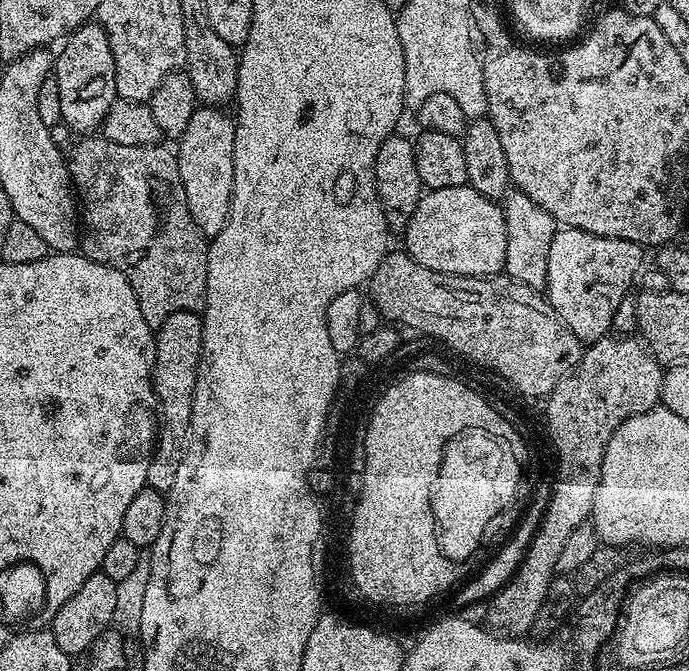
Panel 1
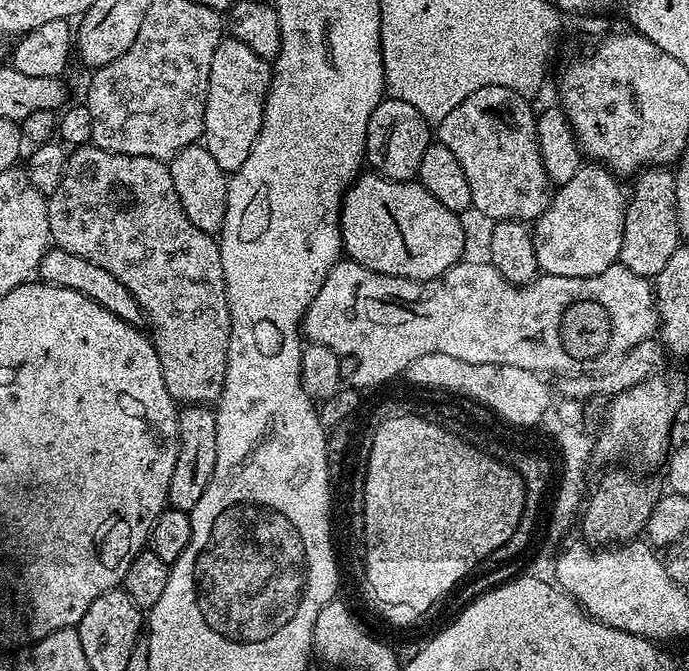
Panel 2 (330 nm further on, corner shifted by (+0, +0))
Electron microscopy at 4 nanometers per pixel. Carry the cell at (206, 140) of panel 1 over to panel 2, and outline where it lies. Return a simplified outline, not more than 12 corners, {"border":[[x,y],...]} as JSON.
{"border":[[225,38],[202,143],[226,173],[262,130],[269,61]]}

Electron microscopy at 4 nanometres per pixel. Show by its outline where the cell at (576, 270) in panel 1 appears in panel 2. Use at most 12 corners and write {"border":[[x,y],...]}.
{"border":[[588,162],[532,234],[541,273],[590,278],[619,261],[621,181]]}

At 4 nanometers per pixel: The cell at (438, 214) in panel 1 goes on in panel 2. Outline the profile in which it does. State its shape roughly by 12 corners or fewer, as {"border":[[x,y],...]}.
{"border":[[364,174],[344,195],[347,259],[432,280],[463,219],[419,182]]}

